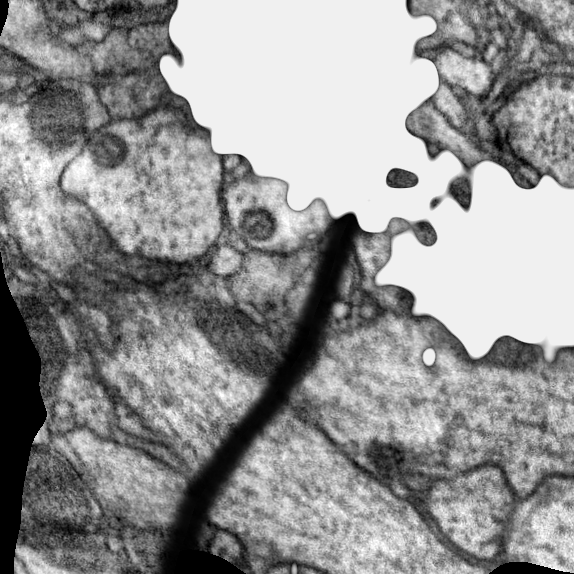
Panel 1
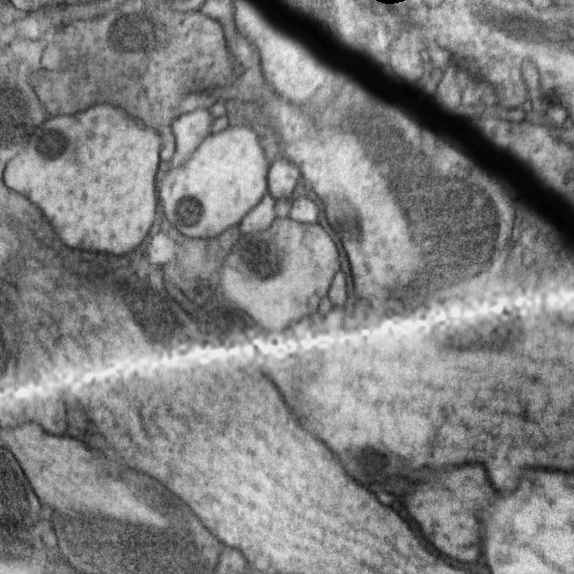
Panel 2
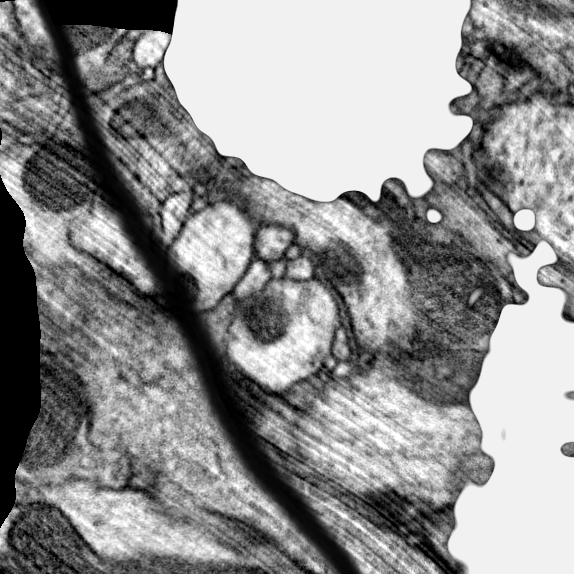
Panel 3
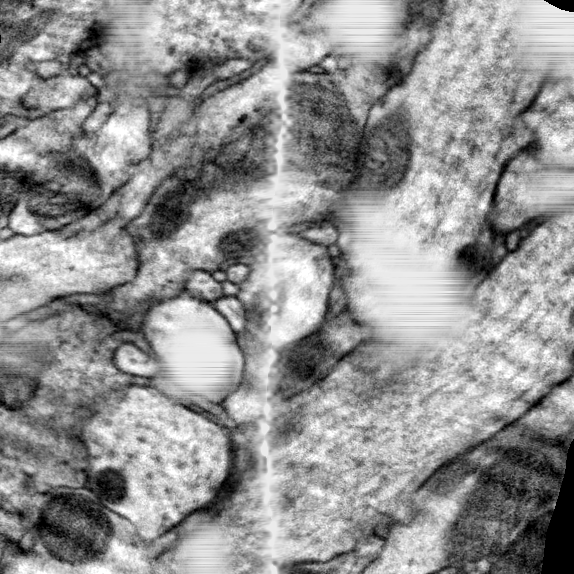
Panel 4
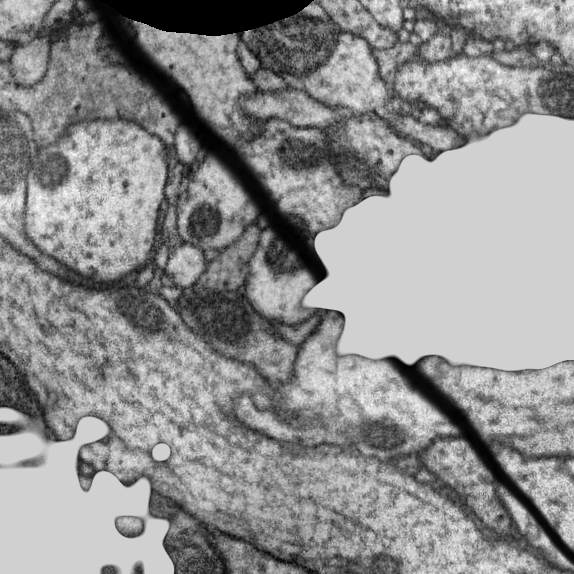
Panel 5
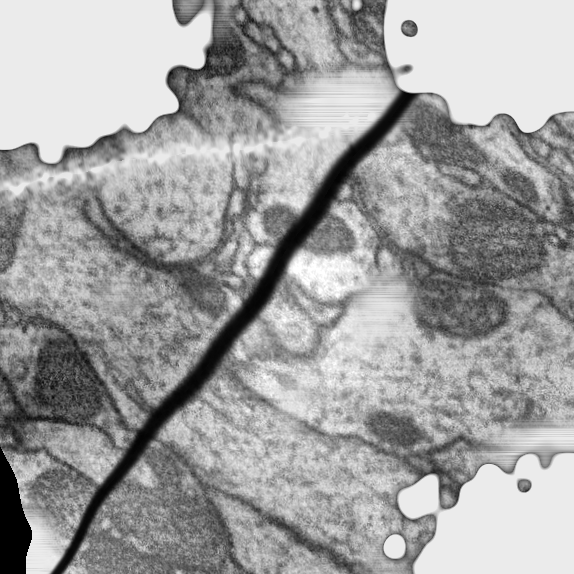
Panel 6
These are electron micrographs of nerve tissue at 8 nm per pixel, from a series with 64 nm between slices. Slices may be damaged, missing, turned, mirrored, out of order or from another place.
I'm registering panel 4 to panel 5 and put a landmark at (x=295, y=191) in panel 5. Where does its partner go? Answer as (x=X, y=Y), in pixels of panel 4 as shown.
(x=196, y=235)

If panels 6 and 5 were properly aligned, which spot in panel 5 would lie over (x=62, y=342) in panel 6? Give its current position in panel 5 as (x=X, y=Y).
(x=2, y=375)

